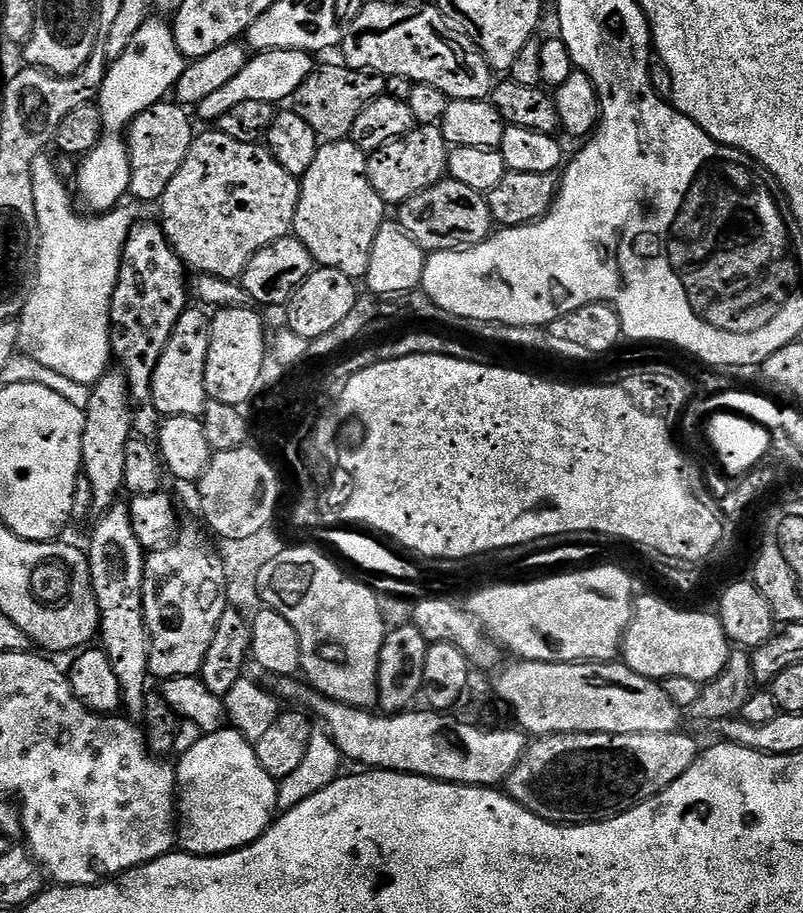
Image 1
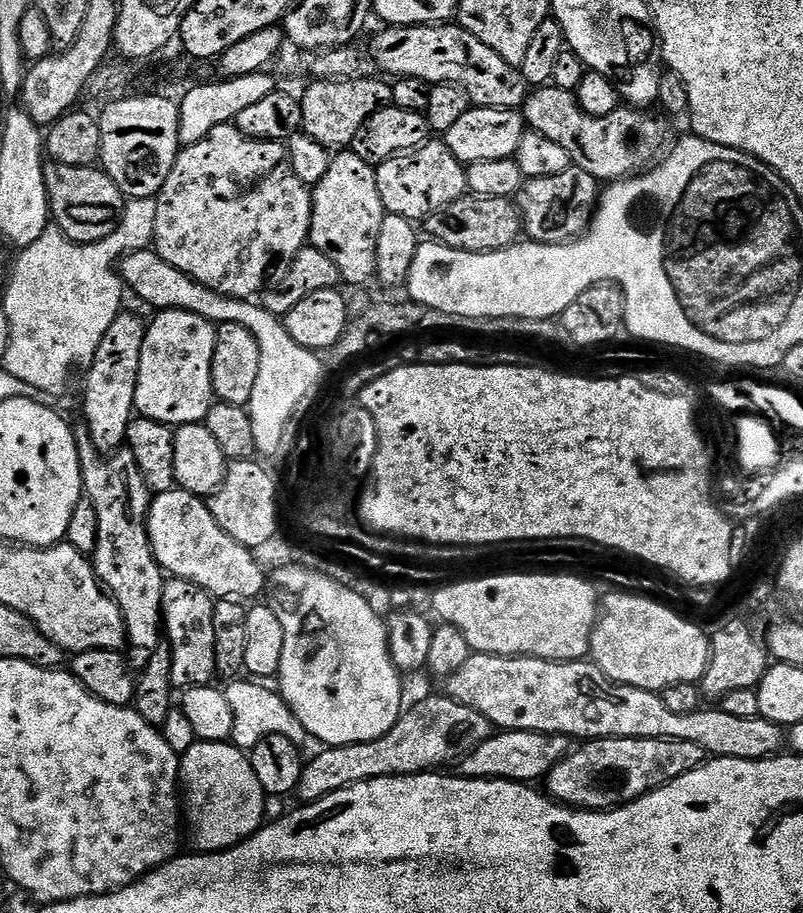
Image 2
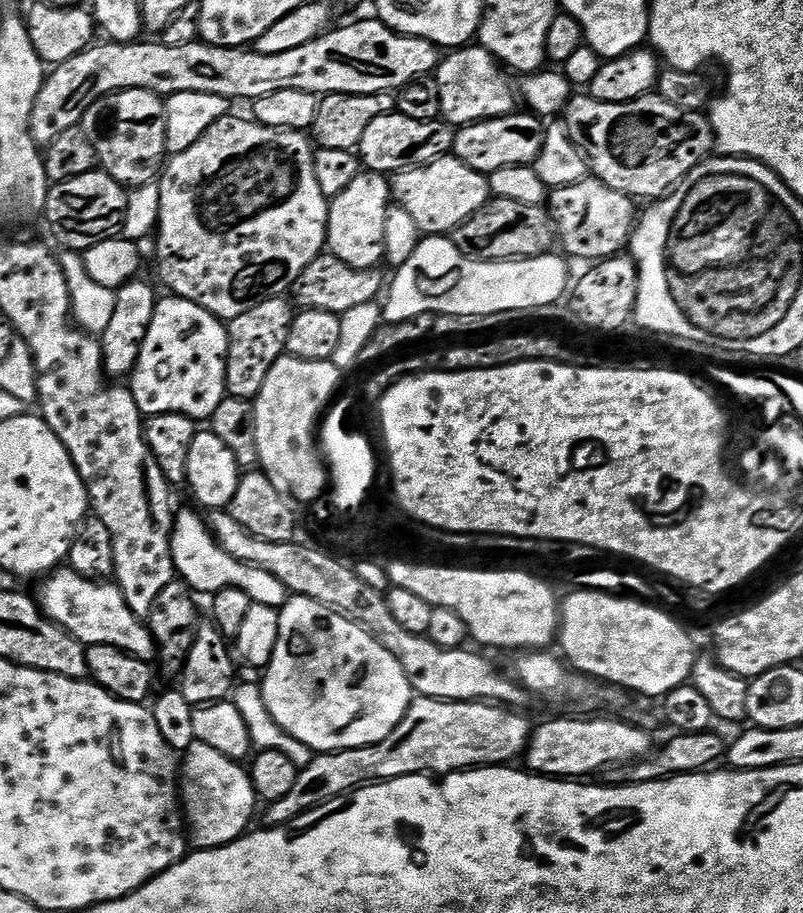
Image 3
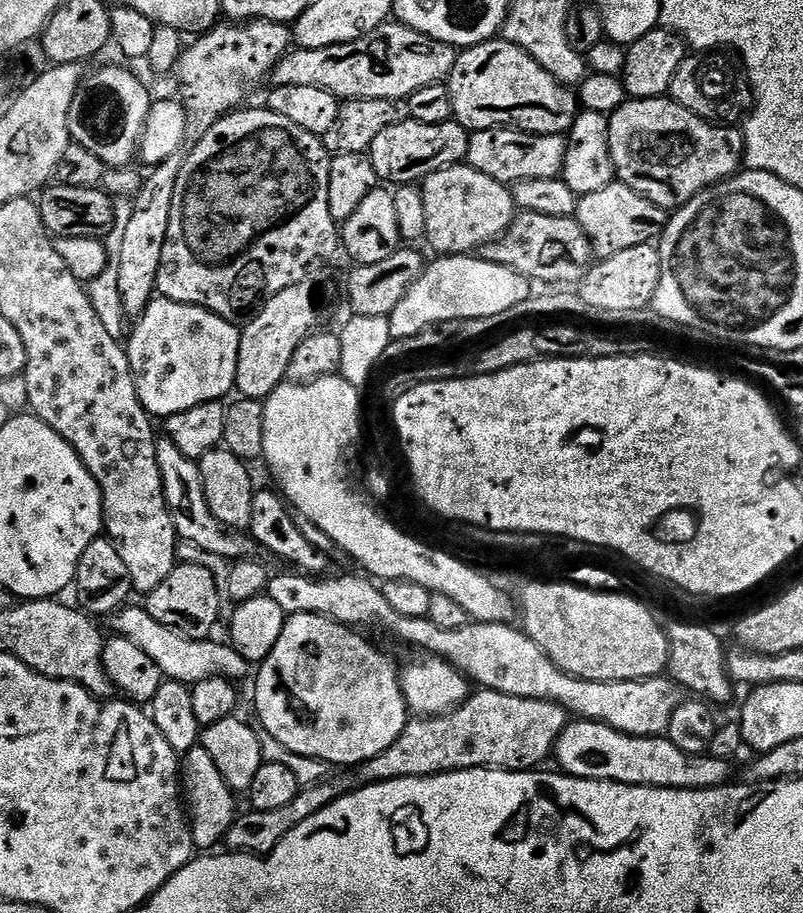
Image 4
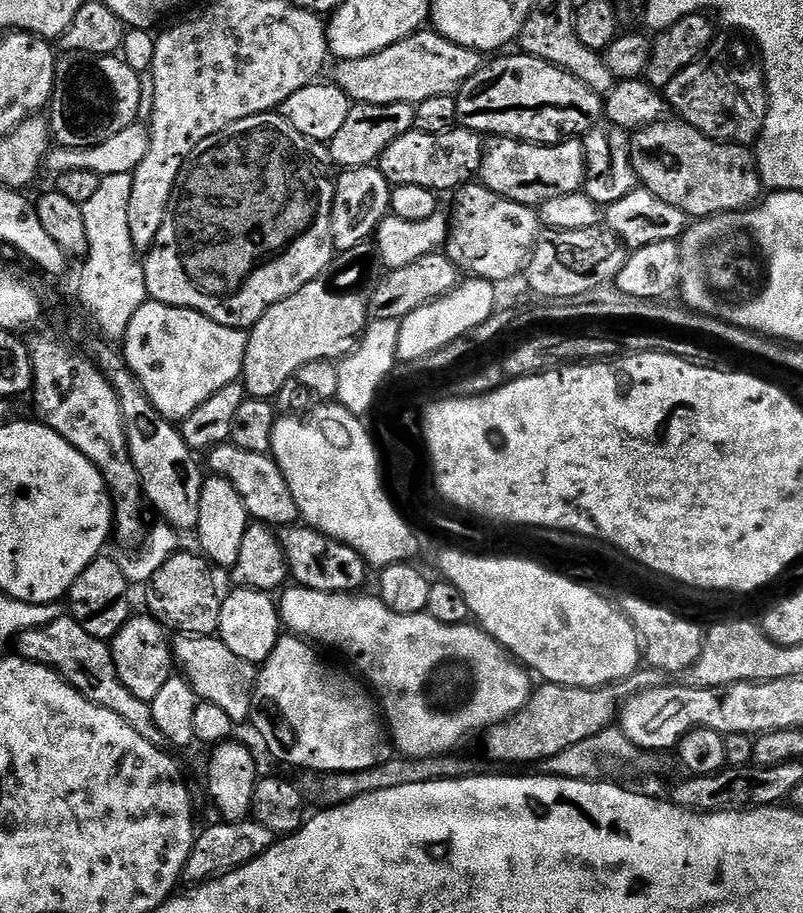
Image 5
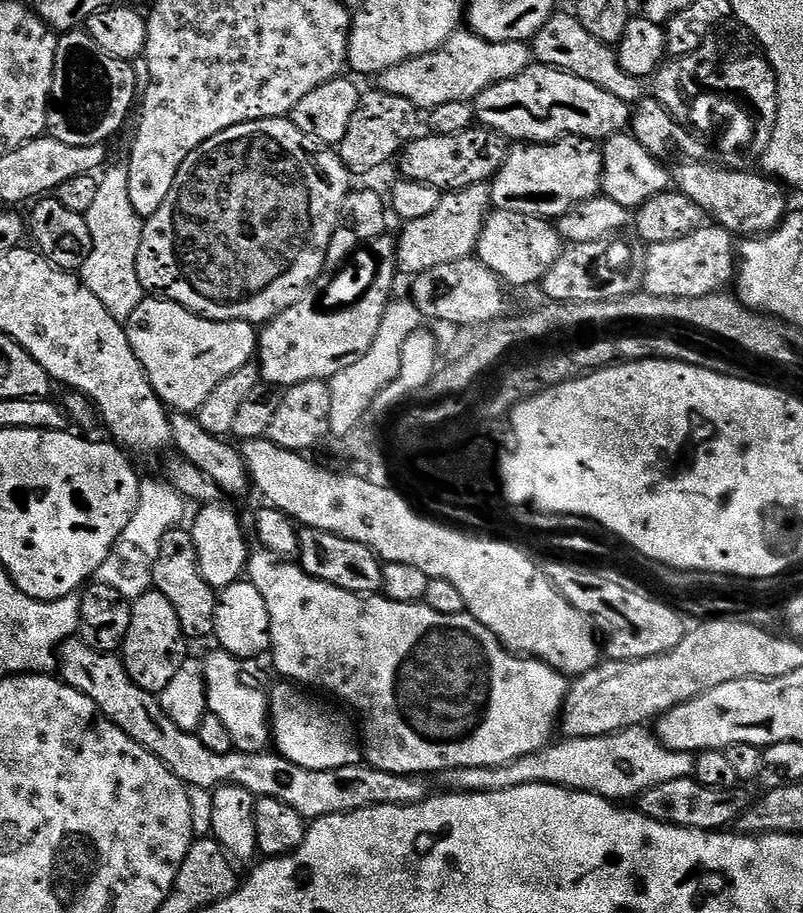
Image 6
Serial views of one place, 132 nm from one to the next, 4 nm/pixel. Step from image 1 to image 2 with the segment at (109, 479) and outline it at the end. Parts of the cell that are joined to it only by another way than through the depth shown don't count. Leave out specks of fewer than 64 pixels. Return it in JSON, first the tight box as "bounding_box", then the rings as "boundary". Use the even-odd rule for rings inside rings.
{"bounding_box":[84,310,146,454],"boundary":[[[121,310],[110,322],[106,338],[98,346],[92,363],[87,365],[84,376],[84,420],[88,437],[99,452],[111,454],[126,444],[126,430],[136,412],[136,387],[138,362],[142,362],[142,342],[146,320],[128,310]]]}

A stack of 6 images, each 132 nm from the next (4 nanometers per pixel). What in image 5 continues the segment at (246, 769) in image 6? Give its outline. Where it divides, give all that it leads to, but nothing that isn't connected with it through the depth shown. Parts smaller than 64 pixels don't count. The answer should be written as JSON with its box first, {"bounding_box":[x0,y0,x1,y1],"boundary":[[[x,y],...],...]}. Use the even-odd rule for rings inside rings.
{"bounding_box":[14,614,165,748],"boundary":[[[61,614],[54,622],[20,633],[14,641],[14,648],[26,660],[45,664],[47,668],[55,668],[66,683],[77,688],[90,702],[106,710],[114,710],[114,714],[118,714],[122,722],[134,726],[135,732],[142,734],[146,742],[159,748],[165,747],[162,730],[154,726],[151,703],[142,698],[134,698],[134,694],[130,694],[130,690],[122,686],[114,670],[111,647],[105,641],[86,634],[86,630],[82,630],[82,626],[78,626],[78,622],[73,620],[71,615]]]}

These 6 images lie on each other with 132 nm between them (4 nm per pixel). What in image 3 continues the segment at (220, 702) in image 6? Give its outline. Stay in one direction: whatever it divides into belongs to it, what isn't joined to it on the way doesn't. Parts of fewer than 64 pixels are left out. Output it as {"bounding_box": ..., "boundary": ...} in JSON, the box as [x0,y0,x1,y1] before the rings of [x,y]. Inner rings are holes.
{"bounding_box":[38,566,158,662],"boundary":[[[70,566],[57,568],[44,582],[40,588],[40,596],[38,595],[41,610],[58,626],[74,634],[74,638],[78,638],[86,646],[118,646],[118,650],[128,652],[139,660],[152,662],[157,659],[158,653],[156,642],[152,639],[152,631],[141,617],[134,614],[134,610],[130,610],[130,606],[126,606],[126,598],[122,598],[115,583],[88,580]]]}

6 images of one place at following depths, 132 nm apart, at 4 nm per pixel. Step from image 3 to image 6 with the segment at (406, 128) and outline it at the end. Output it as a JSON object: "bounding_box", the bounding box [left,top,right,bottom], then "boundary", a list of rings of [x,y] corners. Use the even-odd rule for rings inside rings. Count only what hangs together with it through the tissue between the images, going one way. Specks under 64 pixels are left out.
{"bounding_box":[399,126,509,192],"boundary":[[[473,126],[458,134],[421,134],[400,153],[399,175],[406,180],[426,182],[444,192],[461,192],[475,184],[488,184],[508,159],[509,151],[503,136],[483,126]]]}

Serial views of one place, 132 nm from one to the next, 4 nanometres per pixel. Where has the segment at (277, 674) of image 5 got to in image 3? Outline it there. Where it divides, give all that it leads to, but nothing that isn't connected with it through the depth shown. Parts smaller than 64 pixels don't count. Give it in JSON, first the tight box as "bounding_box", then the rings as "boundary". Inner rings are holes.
{"bounding_box":[262,595,414,754],"boundary":[[[289,595],[279,614],[278,646],[262,672],[266,710],[270,710],[274,722],[316,754],[374,746],[387,738],[414,699],[410,678],[406,678],[398,658],[361,624],[330,610],[330,606],[322,606],[322,602],[314,602],[314,598]]]}

